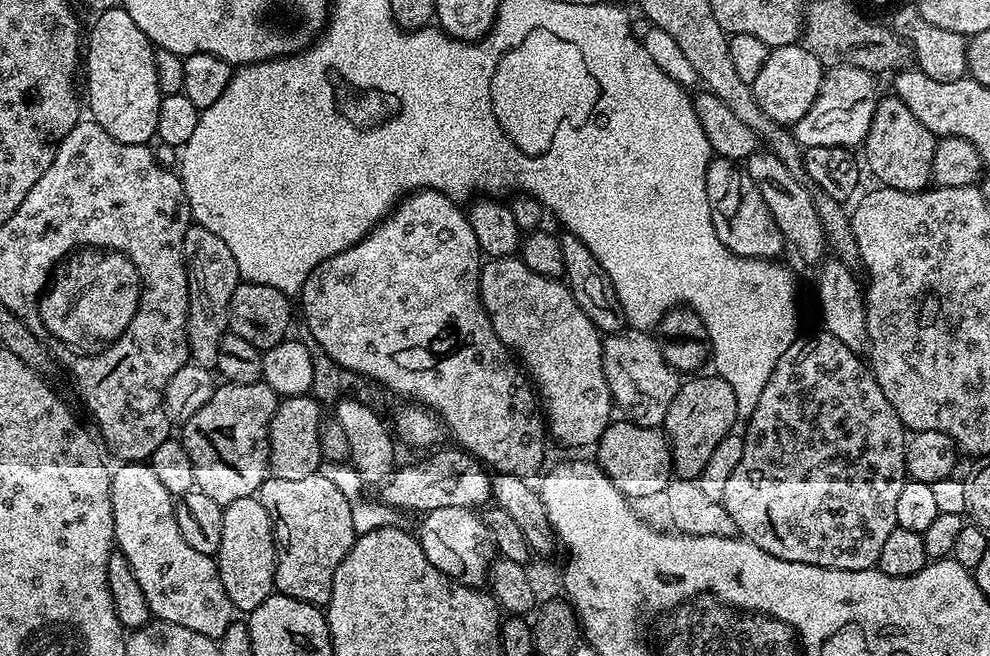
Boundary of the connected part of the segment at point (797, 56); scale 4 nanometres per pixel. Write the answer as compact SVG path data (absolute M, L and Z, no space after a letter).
M803 43L778 46L769 51L762 71L758 78L754 78L752 93L754 98L758 98L758 106L762 106L762 110L774 118L774 122L794 126L814 104L825 75L825 65Z

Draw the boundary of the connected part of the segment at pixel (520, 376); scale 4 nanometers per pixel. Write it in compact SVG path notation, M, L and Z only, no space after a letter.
M421 190L403 197L400 203L364 239L359 240L354 246L326 258L326 262L319 264L308 275L304 287L298 293L298 299L300 299L298 308L299 311L300 308L304 311L304 324L308 327L309 334L316 339L315 347L328 355L334 363L344 369L345 373L357 372L360 378L367 378L385 389L388 387L390 391L397 392L400 398L407 398L409 401L422 404L425 408L435 412L442 421L443 427L447 431L448 428L452 431L452 436L456 439L453 441L464 451L469 452L471 456L475 456L481 465L496 472L529 474L528 472L534 471L544 460L546 424L538 411L538 400L534 395L533 385L526 379L525 373L518 367L517 361L510 358L510 353L498 338L498 334L494 334L494 326L486 314L484 304L480 301L482 253L474 230L470 230L467 215L456 204L459 203L453 197L431 190Z

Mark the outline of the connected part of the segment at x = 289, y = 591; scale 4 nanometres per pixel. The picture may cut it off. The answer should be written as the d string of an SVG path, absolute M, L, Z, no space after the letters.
M319 474L306 478L278 478L269 475L260 487L258 498L262 506L266 506L274 521L274 535L277 542L275 591L279 595L298 598L307 604L328 605L334 586L334 570L338 570L342 558L346 558L357 538L351 517L351 502L346 500L342 491L338 490L329 479Z

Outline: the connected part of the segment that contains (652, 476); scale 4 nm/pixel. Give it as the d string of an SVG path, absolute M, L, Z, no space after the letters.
M627 418L620 419L613 419L609 423L608 429L601 434L594 448L597 456L595 459L625 498L633 498L632 496L659 497L668 481L674 476L668 437L660 428L638 426Z

